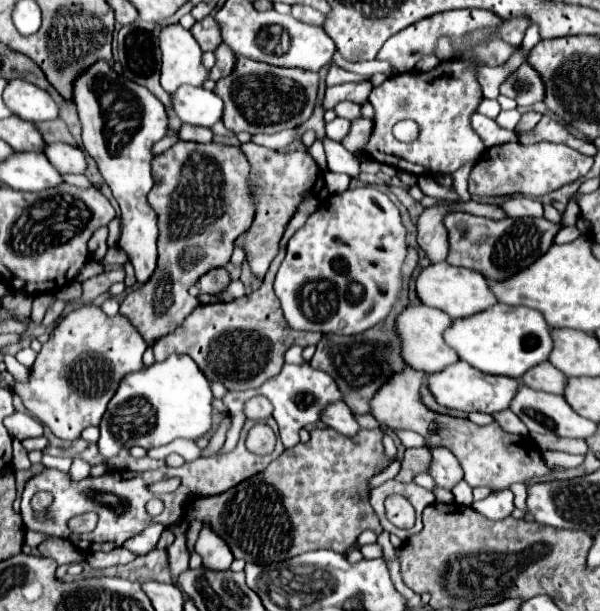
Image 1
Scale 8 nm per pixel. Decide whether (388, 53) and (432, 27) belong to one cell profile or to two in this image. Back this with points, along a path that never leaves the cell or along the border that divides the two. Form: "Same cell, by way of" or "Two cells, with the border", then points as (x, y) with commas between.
Same cell, by way of (392, 46), (429, 37)

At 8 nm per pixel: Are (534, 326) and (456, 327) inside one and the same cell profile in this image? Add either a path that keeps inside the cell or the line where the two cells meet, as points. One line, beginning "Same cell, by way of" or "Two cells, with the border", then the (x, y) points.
Same cell, by way of (529, 324), (516, 328), (489, 339)

